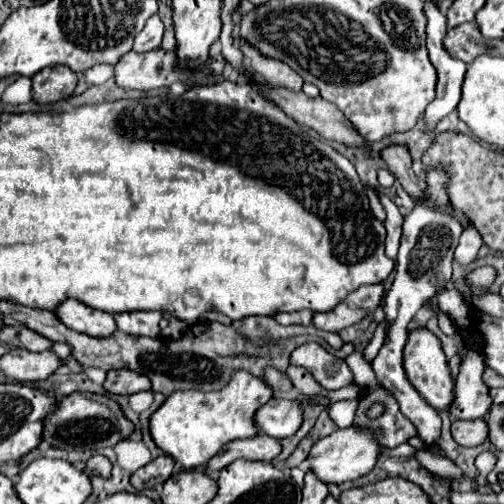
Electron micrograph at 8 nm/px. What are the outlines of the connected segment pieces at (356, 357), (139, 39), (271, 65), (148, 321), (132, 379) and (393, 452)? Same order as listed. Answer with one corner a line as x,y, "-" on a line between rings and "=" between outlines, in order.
355,350
353,354
349,354
347,358
345,358
345,362
347,362
347,366
351,368
351,372
353,372
353,382
355,382
355,386
367,386
367,388
371,388
371,384
379,384
377,382
377,378
375,378
375,372
373,372
373,368
371,368
371,364
369,362
365,362
363,360
363,356
=
153,16
151,20
147,20
145,28
135,36
133,50
135,52
155,50
161,46
161,36
163,36
163,22
159,20
159,16
=
235,38
245,54
245,58
251,64
251,70
257,76
263,76
263,80
267,80
269,84
283,84
285,88
291,90
301,90
303,86
303,78
297,72
291,72
291,68
287,68
287,64
279,64
277,60
267,60
265,56
259,56
259,52
255,52
253,48
247,48
247,44
243,44
239,38
=
135,310
135,312
123,312
123,314
113,314
115,324
121,332
125,334
135,334
135,336
159,336
159,322
161,322
161,312
145,312
145,310
=
123,368
123,370
109,370
103,388
109,394
125,394
125,396
129,396
129,394
135,394
135,392
141,392
141,390
149,390
151,388
149,384
151,382
147,380
147,376
=
404,443
394,449
383,447
380,455
388,455
390,457
412,457
414,453
415,448
408,443

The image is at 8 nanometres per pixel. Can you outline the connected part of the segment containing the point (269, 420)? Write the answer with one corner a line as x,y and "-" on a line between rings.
273,396
263,408
255,412
255,428
259,434
267,434
271,438
283,440
293,436
303,420
303,412
299,408
299,402
289,398

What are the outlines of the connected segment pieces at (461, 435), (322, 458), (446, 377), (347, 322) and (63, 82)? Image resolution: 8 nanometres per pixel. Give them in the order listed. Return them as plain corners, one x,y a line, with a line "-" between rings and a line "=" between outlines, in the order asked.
455,420
451,434
459,446
479,446
487,440
487,424
485,420
=
345,428
337,430
335,434
329,434
321,440
317,440
307,456
309,470
323,482
323,484
343,484
343,482
353,482
365,474
369,474
377,462
379,456
379,444
371,440
371,432
361,430
361,428
=
415,328
409,332
407,344
403,348
403,368
407,372
407,378
411,386
435,408
435,410
447,410
453,396
453,378
451,370
447,366
445,352
441,348
439,338
429,332
427,328
=
365,284
363,288
357,288
331,312
315,312
313,326
327,332
341,332
343,328
357,324
381,304
383,290
383,284
=
51,66
37,72
33,78
33,100
39,104
49,104
57,100
65,100
77,86
77,74
71,72
67,66

